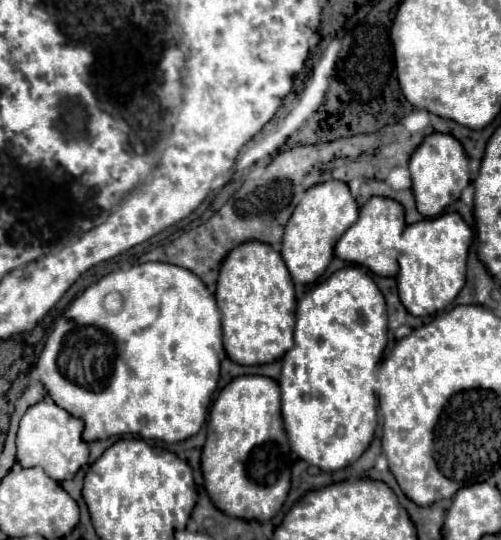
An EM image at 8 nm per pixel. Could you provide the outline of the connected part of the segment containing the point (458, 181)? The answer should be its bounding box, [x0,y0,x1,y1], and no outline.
[409,132,471,218]

